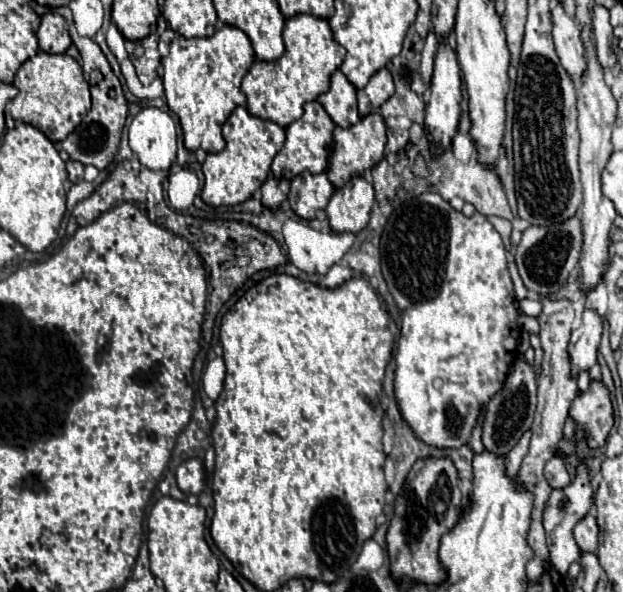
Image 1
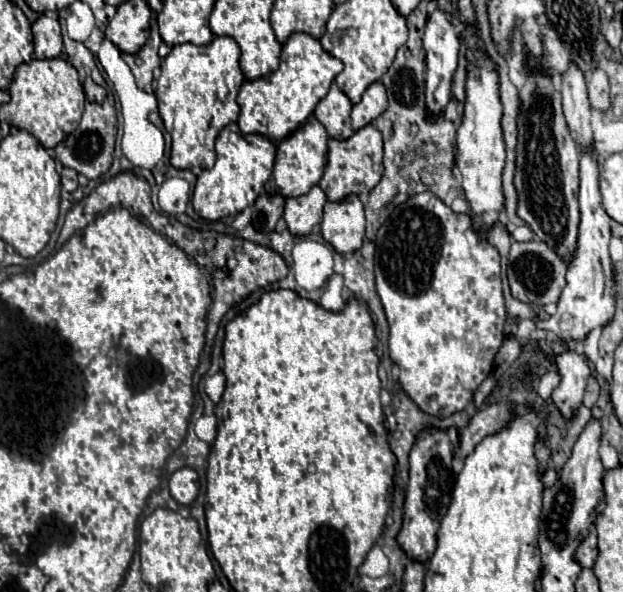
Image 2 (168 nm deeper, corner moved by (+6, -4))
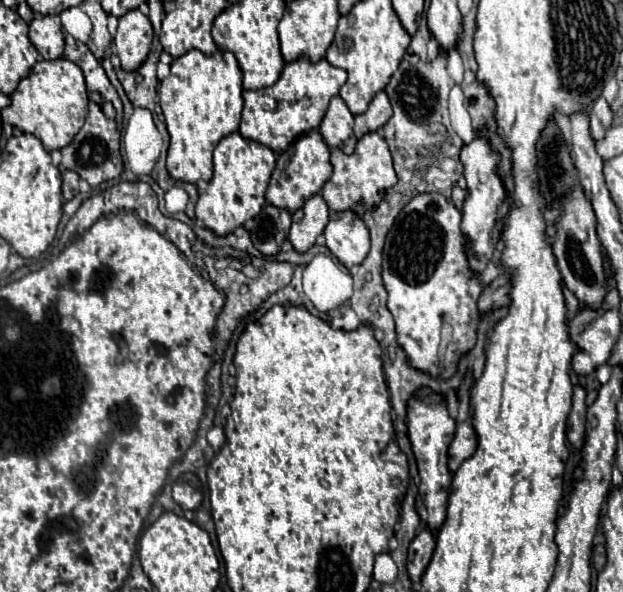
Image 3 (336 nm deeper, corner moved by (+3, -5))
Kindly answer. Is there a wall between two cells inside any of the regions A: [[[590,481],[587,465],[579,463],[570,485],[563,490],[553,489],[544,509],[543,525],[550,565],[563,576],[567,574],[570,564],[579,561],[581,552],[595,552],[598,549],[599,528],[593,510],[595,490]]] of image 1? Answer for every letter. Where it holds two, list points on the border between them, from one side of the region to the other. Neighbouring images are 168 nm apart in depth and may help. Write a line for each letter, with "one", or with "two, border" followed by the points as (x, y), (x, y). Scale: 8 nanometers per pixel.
A: two, border (592, 510), (589, 510), (572, 529), (573, 540), (581, 551)

